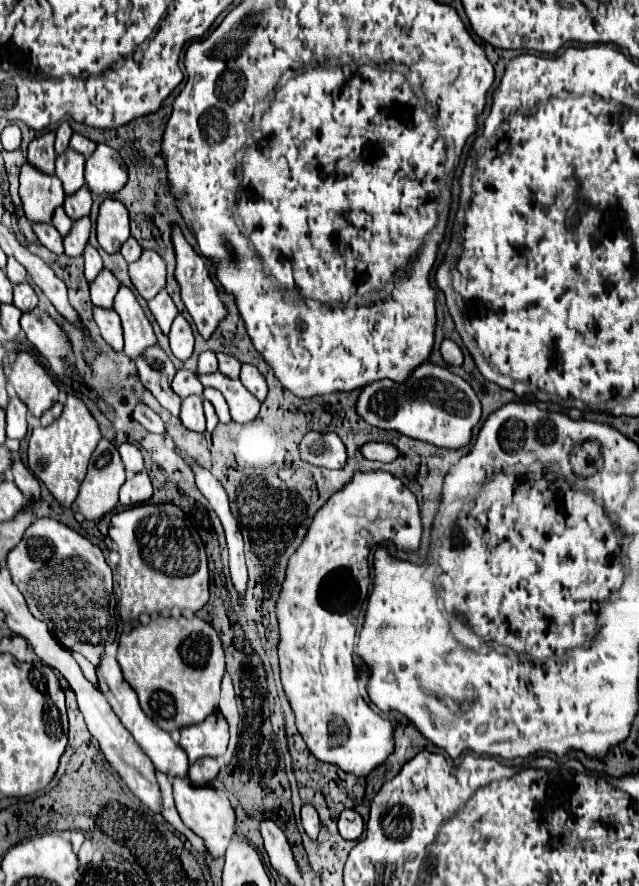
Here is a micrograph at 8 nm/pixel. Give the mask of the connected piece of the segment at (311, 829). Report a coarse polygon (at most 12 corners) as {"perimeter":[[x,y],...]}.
{"perimeter":[[303,804],[301,822],[307,836],[317,838],[319,816],[311,804]]}

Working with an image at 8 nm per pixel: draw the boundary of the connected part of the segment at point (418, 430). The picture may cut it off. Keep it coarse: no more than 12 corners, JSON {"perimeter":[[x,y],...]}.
{"perimeter":[[427,362],[409,384],[367,384],[369,426],[463,448],[481,402],[461,376]]}

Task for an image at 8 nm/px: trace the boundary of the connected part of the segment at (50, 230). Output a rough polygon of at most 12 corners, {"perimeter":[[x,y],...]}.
{"perimeter":[[33,224],[45,248],[63,254],[63,238],[53,224]]}

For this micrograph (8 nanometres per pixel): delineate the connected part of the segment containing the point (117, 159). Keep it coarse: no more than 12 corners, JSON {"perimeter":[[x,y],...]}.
{"perimeter":[[97,144],[85,162],[93,194],[115,194],[125,184],[119,152]]}

